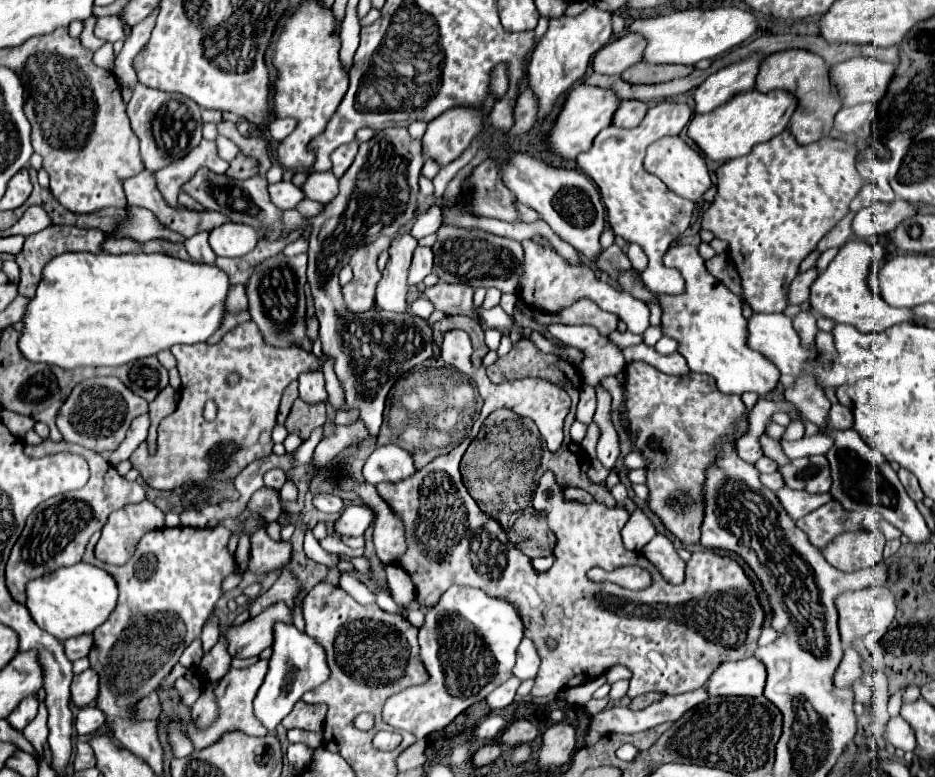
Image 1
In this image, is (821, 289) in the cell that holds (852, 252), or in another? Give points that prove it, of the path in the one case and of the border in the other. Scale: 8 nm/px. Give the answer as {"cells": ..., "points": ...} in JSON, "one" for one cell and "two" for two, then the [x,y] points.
{"cells":"one","points":[[822,286]]}

